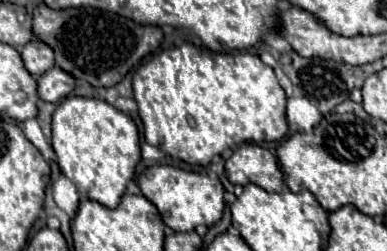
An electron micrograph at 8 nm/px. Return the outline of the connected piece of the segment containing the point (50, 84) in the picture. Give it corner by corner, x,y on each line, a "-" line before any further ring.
53,67
37,79
39,97
49,103
59,103
61,99
69,97
75,89
75,77
65,73
61,67

